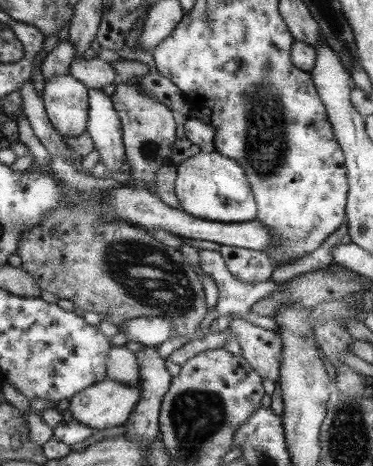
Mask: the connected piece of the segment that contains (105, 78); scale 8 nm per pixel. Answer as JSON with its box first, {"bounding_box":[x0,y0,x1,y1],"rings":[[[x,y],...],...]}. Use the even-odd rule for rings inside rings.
{"bounding_box":[70,56,119,90],"rings":[[[98,56],[91,60],[74,58],[70,66],[70,75],[82,81],[89,90],[115,84],[119,78],[110,62],[100,59]]]}

